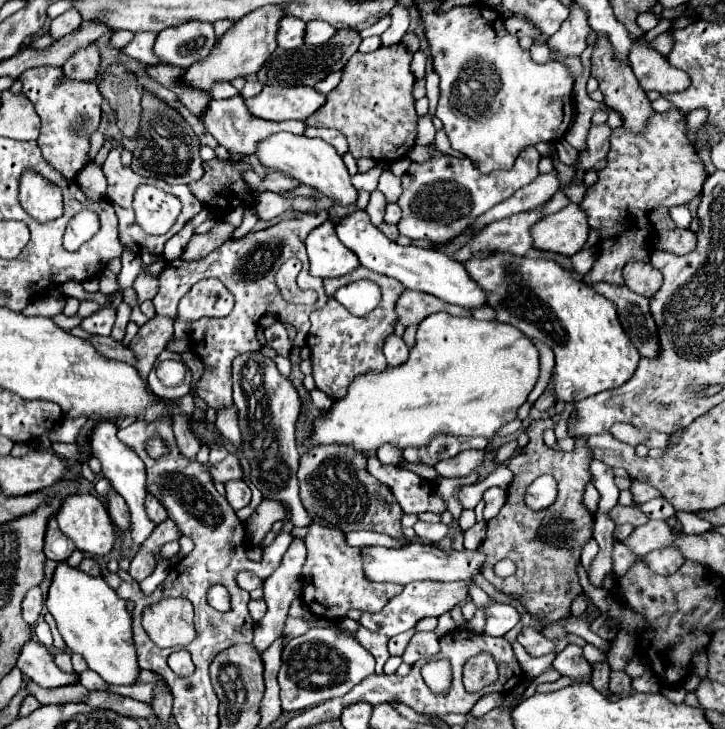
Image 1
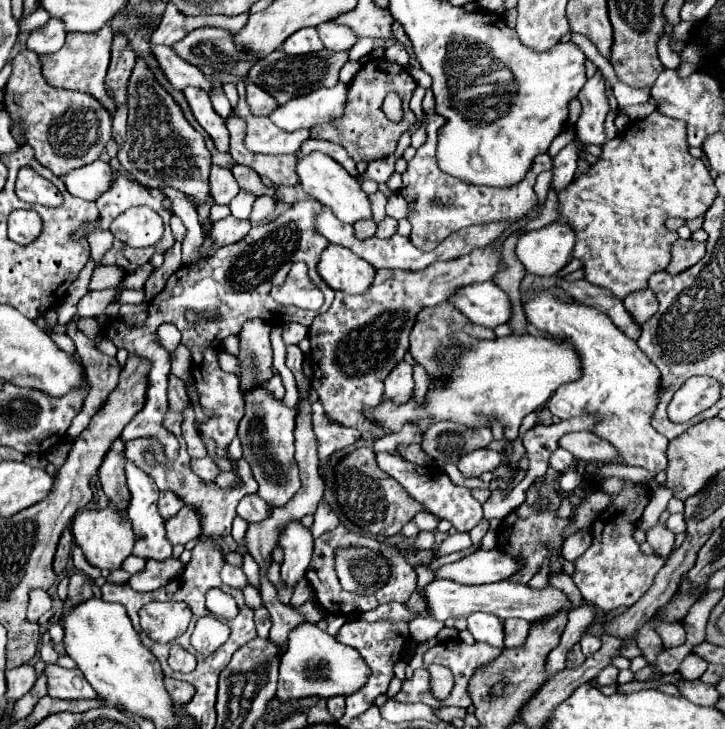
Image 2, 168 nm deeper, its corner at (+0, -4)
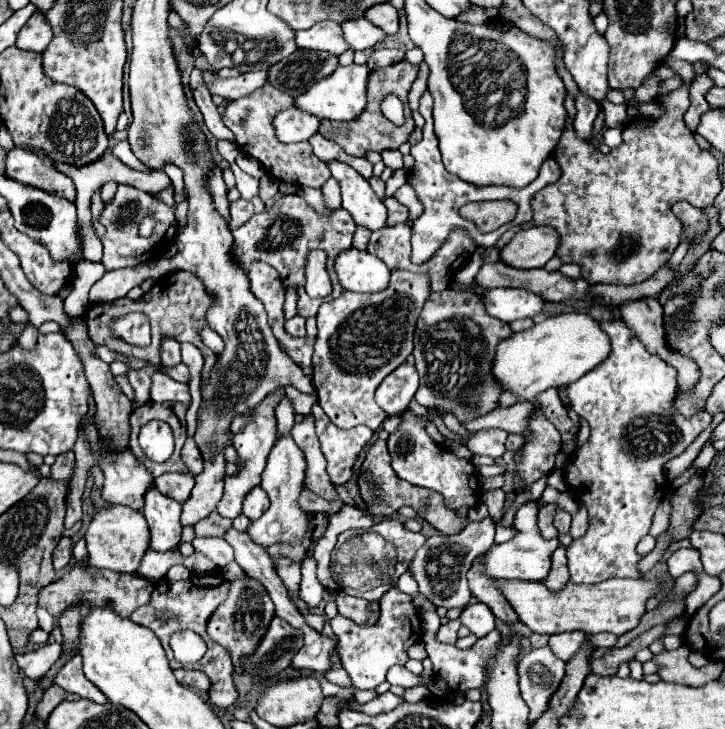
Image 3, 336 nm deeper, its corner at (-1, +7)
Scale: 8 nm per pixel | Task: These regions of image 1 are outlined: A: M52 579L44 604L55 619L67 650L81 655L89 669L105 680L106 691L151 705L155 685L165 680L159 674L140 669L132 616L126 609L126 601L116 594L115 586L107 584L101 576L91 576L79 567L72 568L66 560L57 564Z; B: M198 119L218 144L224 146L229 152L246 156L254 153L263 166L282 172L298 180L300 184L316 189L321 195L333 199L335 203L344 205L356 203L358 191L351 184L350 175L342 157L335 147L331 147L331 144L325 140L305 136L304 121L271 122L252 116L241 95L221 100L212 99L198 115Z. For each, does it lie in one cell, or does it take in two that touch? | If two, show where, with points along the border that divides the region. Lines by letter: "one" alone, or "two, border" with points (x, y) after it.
A: two, border (139, 668), (137, 678), (133, 683), (107, 684)
B: two, border (303, 133), (296, 134), (285, 130), (275, 132), (262, 139), (255, 147), (254, 152)

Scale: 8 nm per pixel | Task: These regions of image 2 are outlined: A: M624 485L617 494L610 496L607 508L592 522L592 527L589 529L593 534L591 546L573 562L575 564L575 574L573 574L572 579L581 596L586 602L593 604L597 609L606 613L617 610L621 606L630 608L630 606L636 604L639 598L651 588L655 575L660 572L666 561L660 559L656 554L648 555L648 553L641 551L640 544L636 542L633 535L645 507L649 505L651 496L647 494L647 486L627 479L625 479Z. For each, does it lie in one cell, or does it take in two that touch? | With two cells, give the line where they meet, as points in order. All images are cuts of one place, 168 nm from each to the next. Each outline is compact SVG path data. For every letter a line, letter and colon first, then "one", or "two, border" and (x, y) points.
A: one

